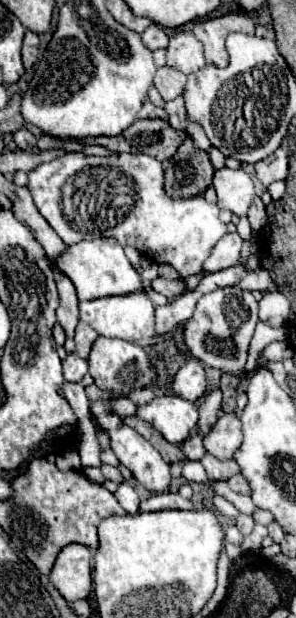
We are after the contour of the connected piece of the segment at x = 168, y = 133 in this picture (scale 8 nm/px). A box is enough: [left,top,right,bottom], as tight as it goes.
[86,119,186,161]

